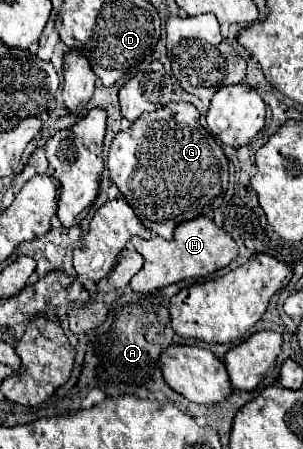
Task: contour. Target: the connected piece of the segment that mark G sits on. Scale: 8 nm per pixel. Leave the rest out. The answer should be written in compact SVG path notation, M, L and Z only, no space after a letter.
M187 101L145 113L127 131L119 131L109 147L107 169L143 225L163 239L171 239L173 229L187 219L197 215L213 217L223 203L229 177L221 145L201 125L197 107Z

